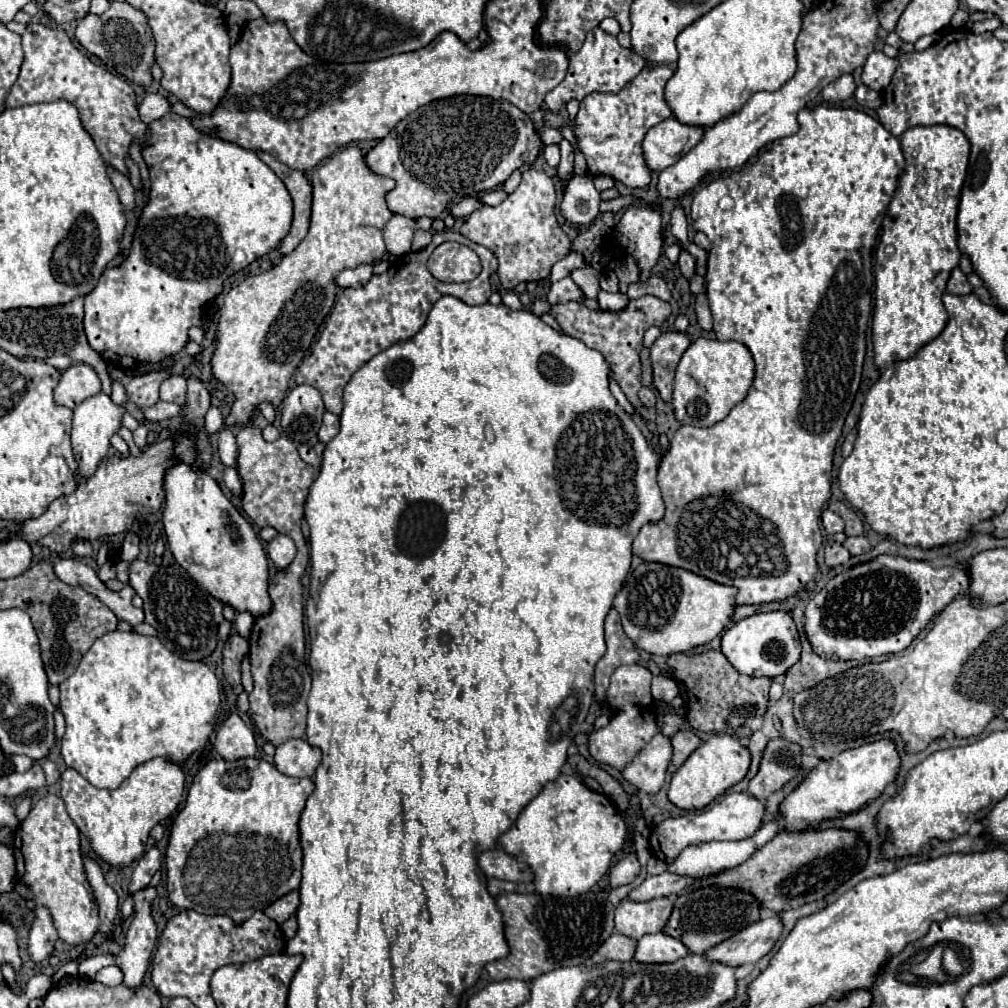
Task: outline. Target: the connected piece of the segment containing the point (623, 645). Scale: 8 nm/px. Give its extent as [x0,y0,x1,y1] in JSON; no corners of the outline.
[594,609,640,699]

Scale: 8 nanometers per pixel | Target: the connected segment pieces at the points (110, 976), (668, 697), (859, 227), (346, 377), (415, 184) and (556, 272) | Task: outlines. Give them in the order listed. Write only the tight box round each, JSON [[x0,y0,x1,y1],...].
[[94,965,122,987],[652,675,680,703],[634,105,904,605],[296,231,498,415],[366,95,540,219],[550,253,586,283]]

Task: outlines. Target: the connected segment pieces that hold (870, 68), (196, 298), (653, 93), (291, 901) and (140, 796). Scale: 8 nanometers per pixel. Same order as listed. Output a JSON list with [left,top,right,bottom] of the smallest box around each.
[[862,51,898,93],[84,113,292,367],[574,65,672,187],[264,891,300,925],[60,759,184,869]]

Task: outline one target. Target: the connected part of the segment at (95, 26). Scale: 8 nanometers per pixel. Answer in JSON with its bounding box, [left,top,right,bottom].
[76,1,154,87]

